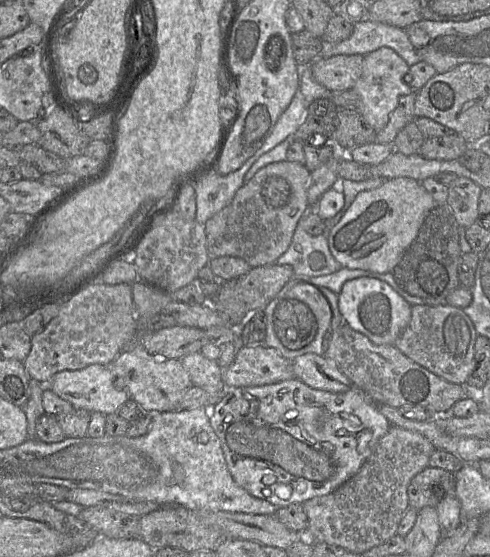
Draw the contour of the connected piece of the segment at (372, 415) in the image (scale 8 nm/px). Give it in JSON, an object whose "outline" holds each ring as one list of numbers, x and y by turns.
{"outline":[[293,378,262,386,227,388,224,397,216,405,206,406,205,411,210,419,210,424,215,434,220,439,224,458,234,481,247,490,252,496,266,500,277,508,281,508,287,507,293,503,302,504,304,501,313,497,329,494,359,471,362,464,373,452,378,441,391,427,387,418,378,411,369,398,370,397,358,387,354,387,343,393,333,393,311,388,299,379]]}

